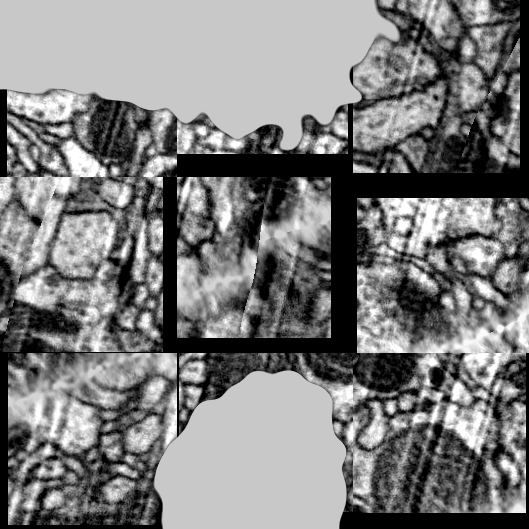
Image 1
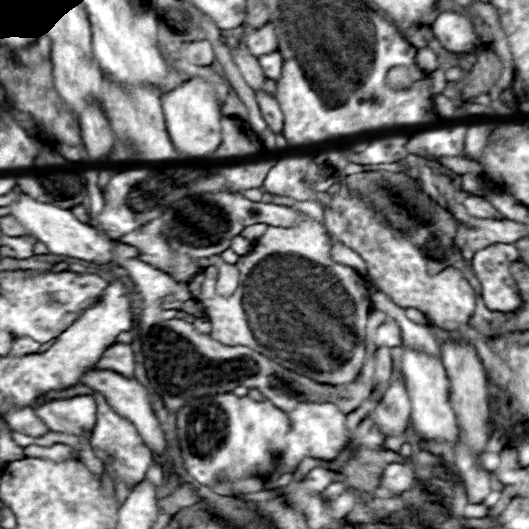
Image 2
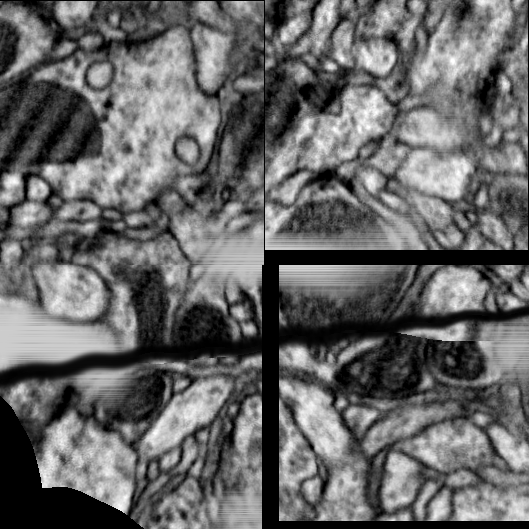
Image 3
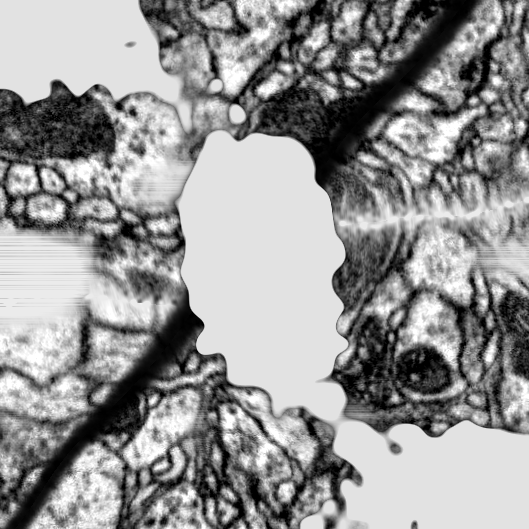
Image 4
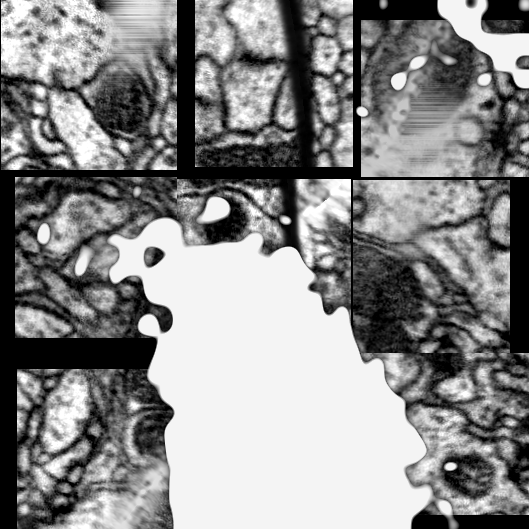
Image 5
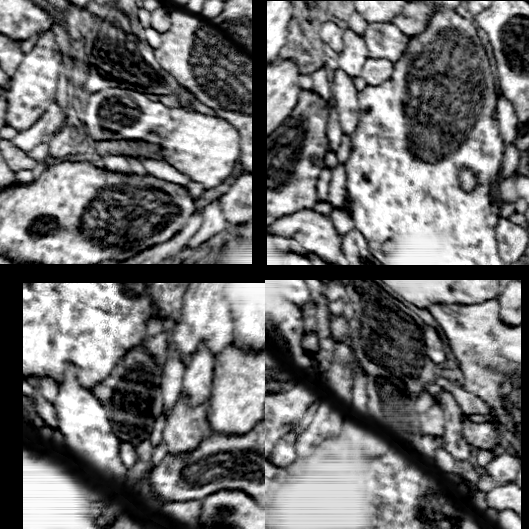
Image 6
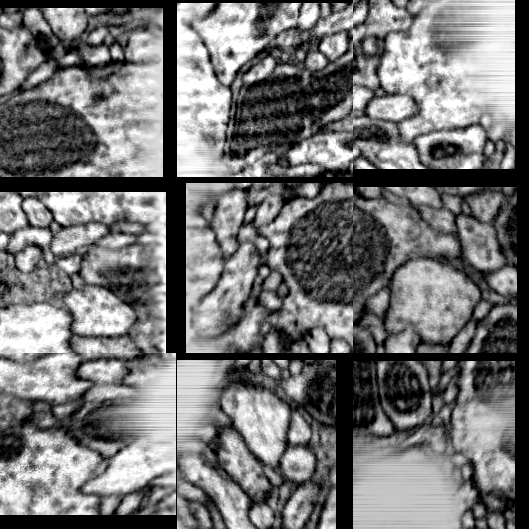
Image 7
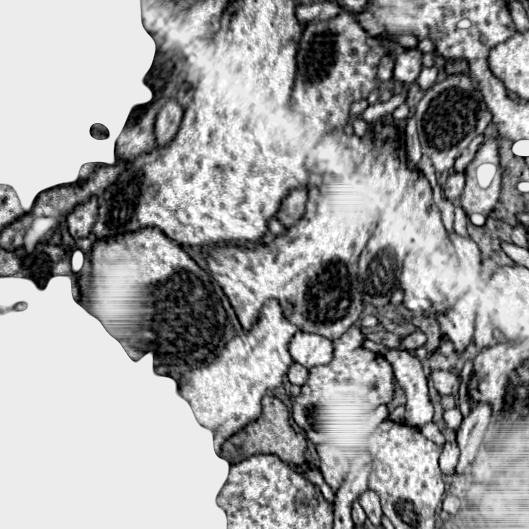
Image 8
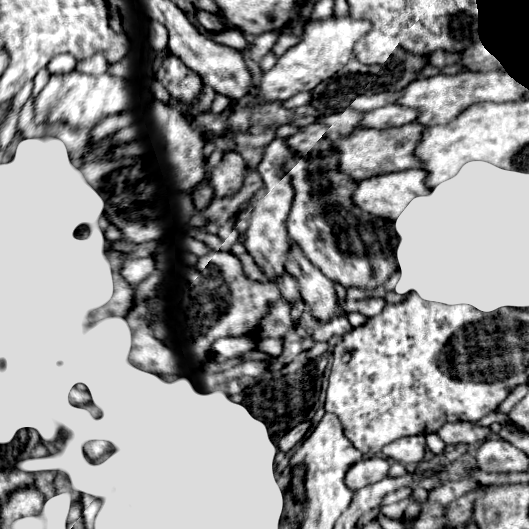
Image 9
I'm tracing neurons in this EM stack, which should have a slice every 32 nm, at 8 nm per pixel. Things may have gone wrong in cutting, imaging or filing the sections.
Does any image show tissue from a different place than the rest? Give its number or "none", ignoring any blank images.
8

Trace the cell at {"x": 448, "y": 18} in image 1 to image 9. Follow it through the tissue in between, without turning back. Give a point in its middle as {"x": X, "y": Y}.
{"x": 325, "y": 50}

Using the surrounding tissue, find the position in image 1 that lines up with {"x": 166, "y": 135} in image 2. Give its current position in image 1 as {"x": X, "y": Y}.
{"x": 47, "y": 248}

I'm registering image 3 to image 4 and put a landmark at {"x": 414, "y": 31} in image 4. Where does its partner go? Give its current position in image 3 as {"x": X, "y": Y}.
{"x": 384, "y": 8}

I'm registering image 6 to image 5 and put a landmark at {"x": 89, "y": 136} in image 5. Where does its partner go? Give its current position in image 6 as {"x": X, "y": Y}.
{"x": 100, "y": 446}

